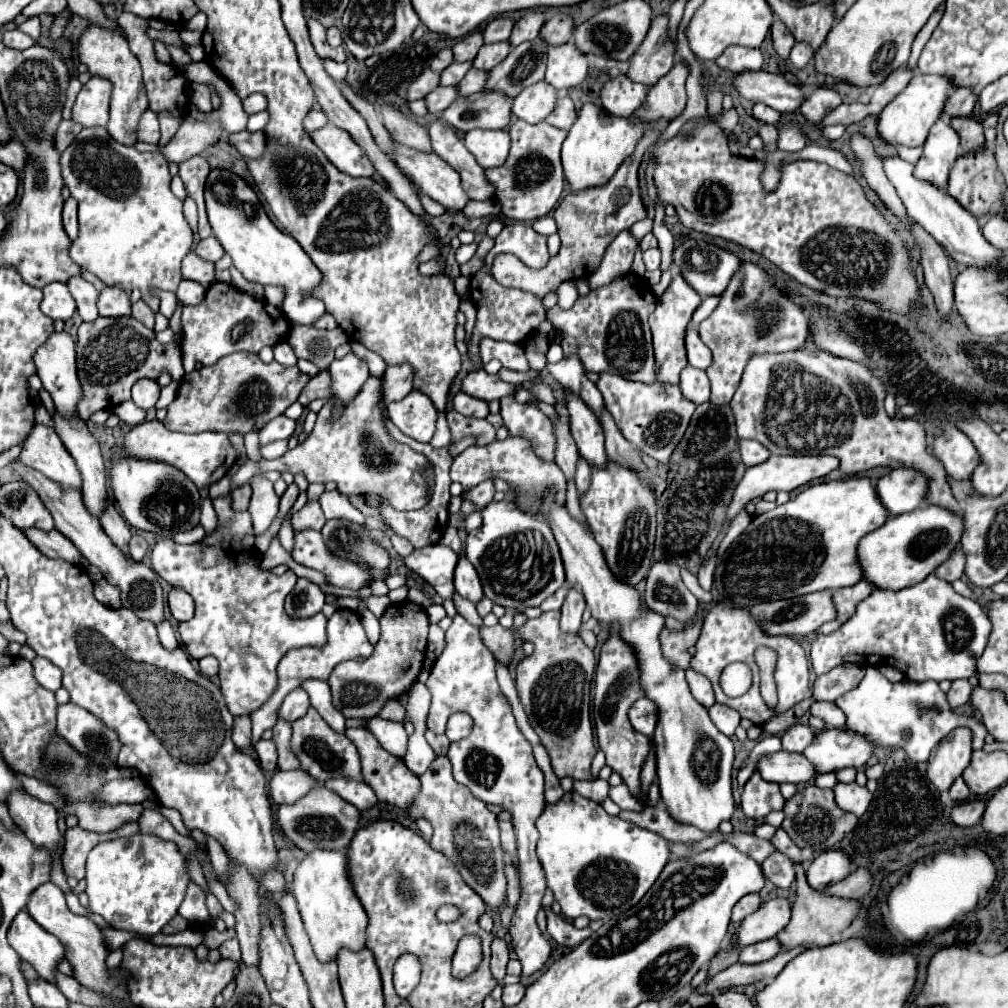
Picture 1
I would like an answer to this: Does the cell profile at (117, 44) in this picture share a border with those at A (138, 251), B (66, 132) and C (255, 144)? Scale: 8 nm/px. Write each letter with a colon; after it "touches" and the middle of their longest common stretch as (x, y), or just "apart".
A: touches (117, 140)
B: apart
C: apart

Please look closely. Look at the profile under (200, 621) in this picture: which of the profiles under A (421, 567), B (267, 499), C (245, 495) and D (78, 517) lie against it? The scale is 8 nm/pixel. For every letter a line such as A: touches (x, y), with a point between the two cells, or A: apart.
A: apart
B: touches (252, 527)
C: touches (232, 506)
D: touches (155, 572)

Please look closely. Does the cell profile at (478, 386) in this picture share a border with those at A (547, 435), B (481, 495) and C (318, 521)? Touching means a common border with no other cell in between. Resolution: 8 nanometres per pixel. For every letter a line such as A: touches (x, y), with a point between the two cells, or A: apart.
A: touches (506, 396)
B: apart
C: apart

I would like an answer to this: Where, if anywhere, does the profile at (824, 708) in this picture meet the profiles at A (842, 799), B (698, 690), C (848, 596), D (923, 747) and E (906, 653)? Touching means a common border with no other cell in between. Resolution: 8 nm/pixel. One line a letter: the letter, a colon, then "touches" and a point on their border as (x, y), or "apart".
A: apart
B: apart
C: apart
D: touches (842, 713)
E: apart

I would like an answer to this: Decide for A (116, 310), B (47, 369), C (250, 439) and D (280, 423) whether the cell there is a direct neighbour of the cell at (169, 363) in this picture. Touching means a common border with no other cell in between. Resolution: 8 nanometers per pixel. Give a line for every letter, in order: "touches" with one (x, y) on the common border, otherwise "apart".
A: touches (115, 317)
B: touches (77, 376)
C: apart
D: apart

